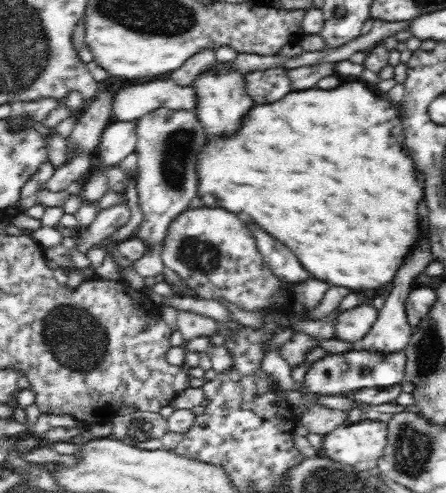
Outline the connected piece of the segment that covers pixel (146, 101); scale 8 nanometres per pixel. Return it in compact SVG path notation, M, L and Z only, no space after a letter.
M170 78L154 79L146 84L122 87L117 92L112 120L134 121L155 109L198 110L194 86L175 86Z

